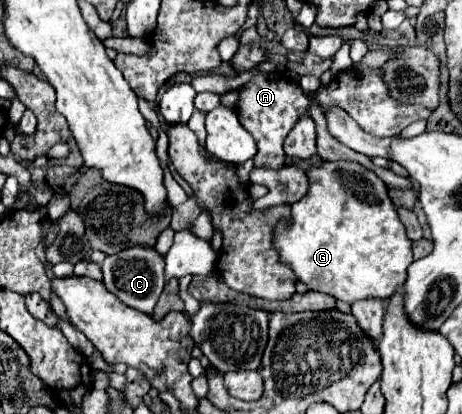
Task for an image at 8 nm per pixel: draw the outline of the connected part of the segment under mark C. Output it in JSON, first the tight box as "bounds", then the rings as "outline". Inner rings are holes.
{"bounds":[101,248,165,314],"outline":[[[127,248],[117,256],[105,258],[105,262],[101,264],[103,284],[111,294],[115,294],[129,308],[135,308],[145,314],[153,314],[153,308],[165,286],[163,266],[165,266],[165,258],[159,256],[155,248]]]}

